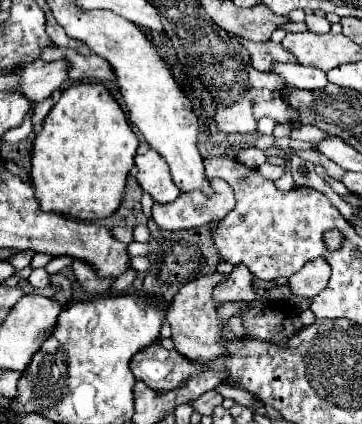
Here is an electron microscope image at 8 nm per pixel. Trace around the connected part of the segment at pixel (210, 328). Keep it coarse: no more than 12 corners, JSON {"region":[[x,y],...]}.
{"region":[[224,278],[190,280],[168,306],[172,341],[206,366],[226,354],[212,290]]}

